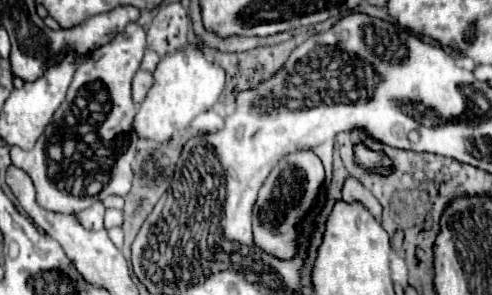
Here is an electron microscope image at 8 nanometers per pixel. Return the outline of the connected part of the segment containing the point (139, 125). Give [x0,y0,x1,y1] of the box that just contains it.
[134,44,224,142]

